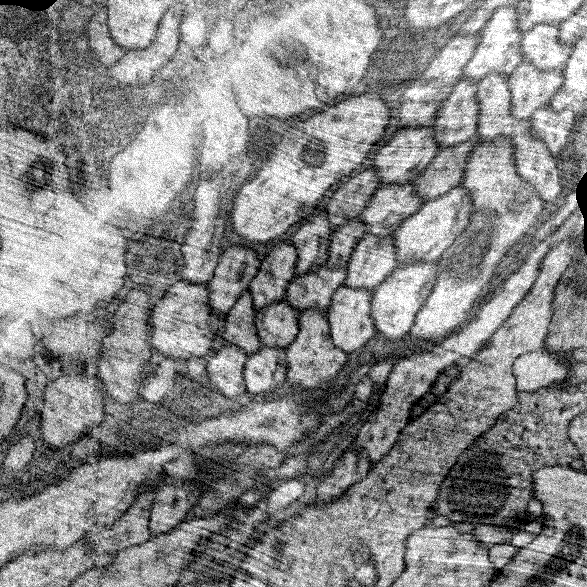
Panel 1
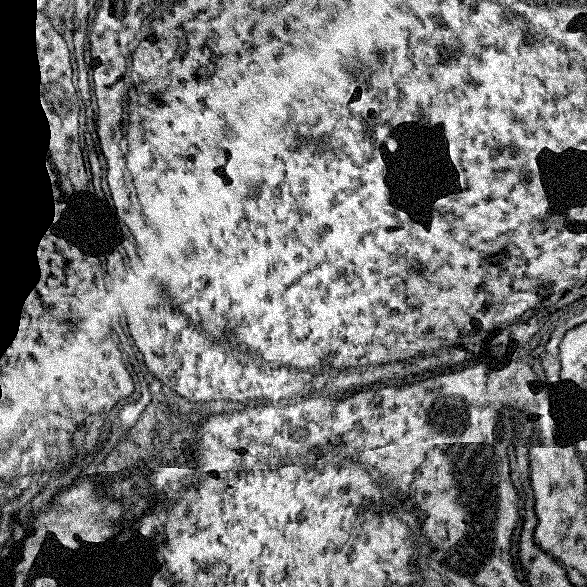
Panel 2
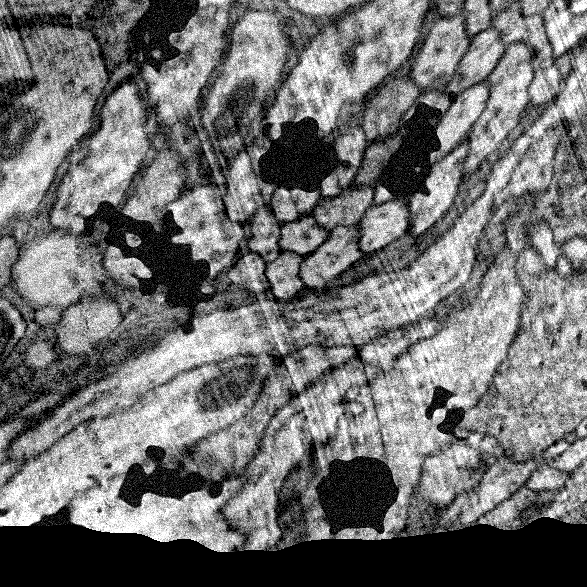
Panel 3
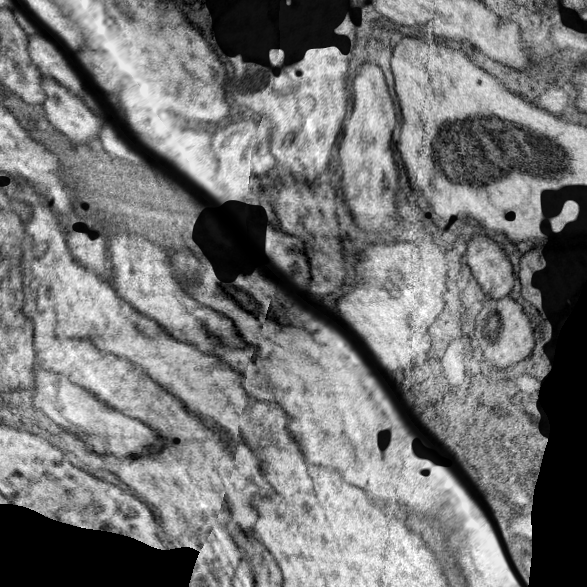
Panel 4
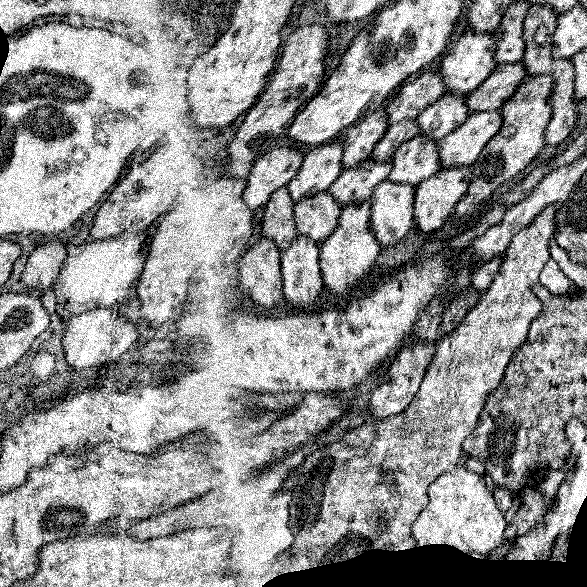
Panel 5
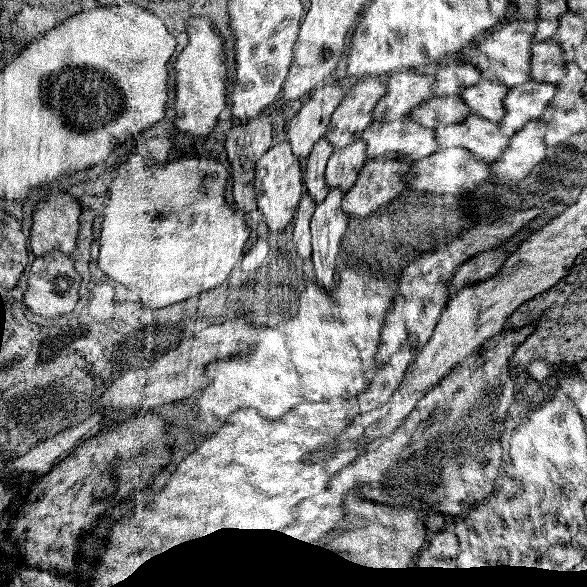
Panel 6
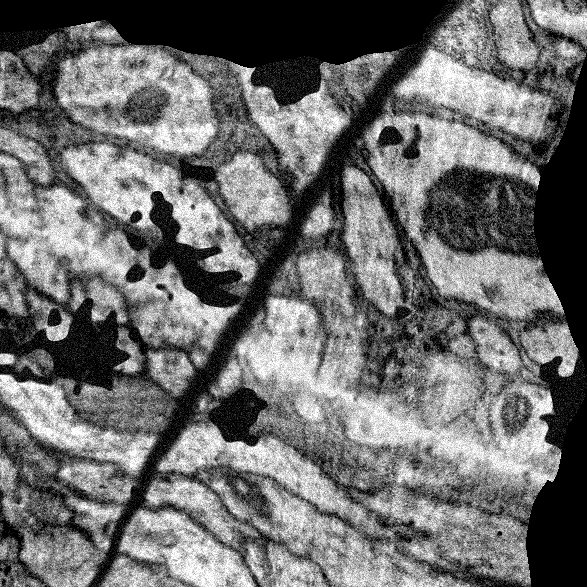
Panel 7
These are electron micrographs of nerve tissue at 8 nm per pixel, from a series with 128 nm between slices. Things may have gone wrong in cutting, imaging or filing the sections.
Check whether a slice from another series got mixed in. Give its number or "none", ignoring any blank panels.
2

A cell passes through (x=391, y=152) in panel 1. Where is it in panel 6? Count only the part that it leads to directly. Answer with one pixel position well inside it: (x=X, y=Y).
(x=504, y=62)

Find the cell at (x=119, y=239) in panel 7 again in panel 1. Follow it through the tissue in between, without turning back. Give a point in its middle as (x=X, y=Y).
(x=347, y=202)

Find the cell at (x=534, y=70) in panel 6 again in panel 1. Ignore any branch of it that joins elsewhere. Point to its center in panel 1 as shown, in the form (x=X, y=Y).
(x=442, y=175)

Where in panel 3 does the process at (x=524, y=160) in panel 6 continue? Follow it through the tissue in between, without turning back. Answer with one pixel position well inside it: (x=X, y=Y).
(x=432, y=200)

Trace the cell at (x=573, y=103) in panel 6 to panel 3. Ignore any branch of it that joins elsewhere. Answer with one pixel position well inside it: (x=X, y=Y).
(x=510, y=79)

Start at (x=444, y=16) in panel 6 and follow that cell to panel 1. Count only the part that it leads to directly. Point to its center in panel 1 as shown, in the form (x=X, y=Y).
(x=315, y=156)

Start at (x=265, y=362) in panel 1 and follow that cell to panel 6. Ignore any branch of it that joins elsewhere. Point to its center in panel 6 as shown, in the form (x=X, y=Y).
(x=325, y=230)

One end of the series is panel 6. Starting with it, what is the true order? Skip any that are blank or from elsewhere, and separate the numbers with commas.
6, 4, 7, 3, 5, 1

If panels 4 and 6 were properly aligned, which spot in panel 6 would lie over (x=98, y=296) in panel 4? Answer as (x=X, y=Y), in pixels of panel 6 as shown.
(x=443, y=331)

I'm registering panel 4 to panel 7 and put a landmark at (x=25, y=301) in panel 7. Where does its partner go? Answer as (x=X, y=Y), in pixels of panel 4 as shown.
(x=49, y=101)

